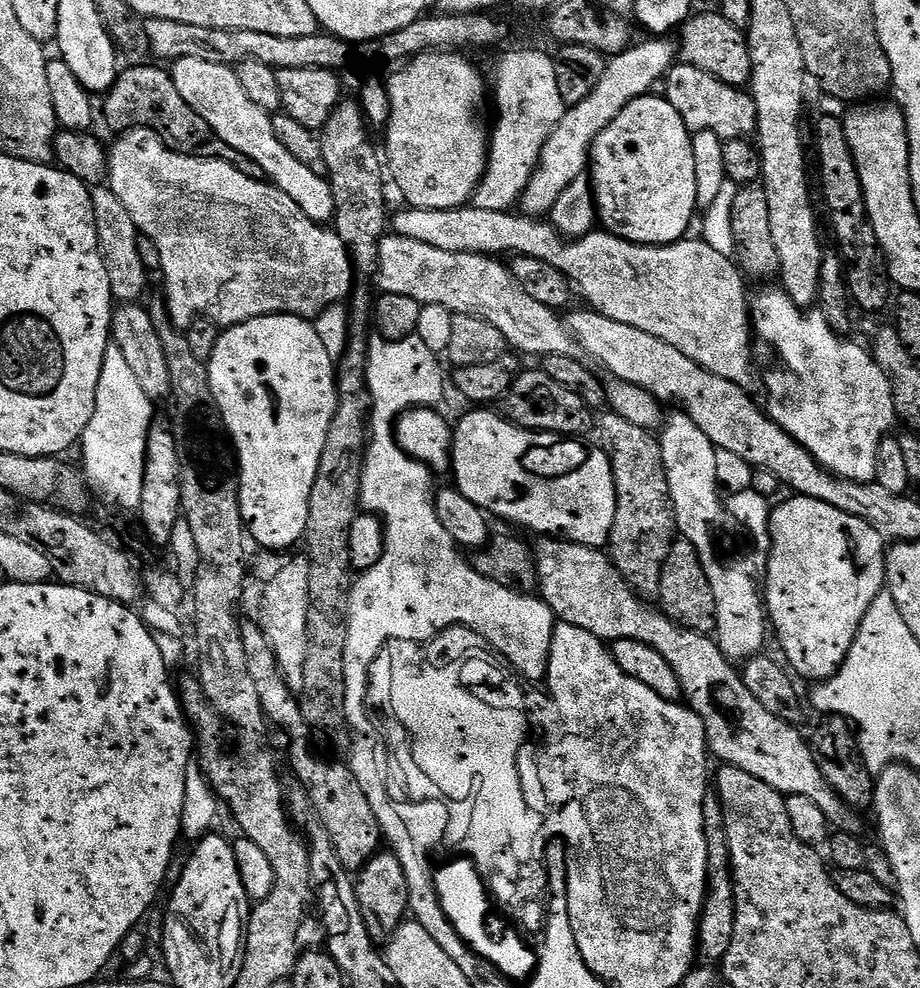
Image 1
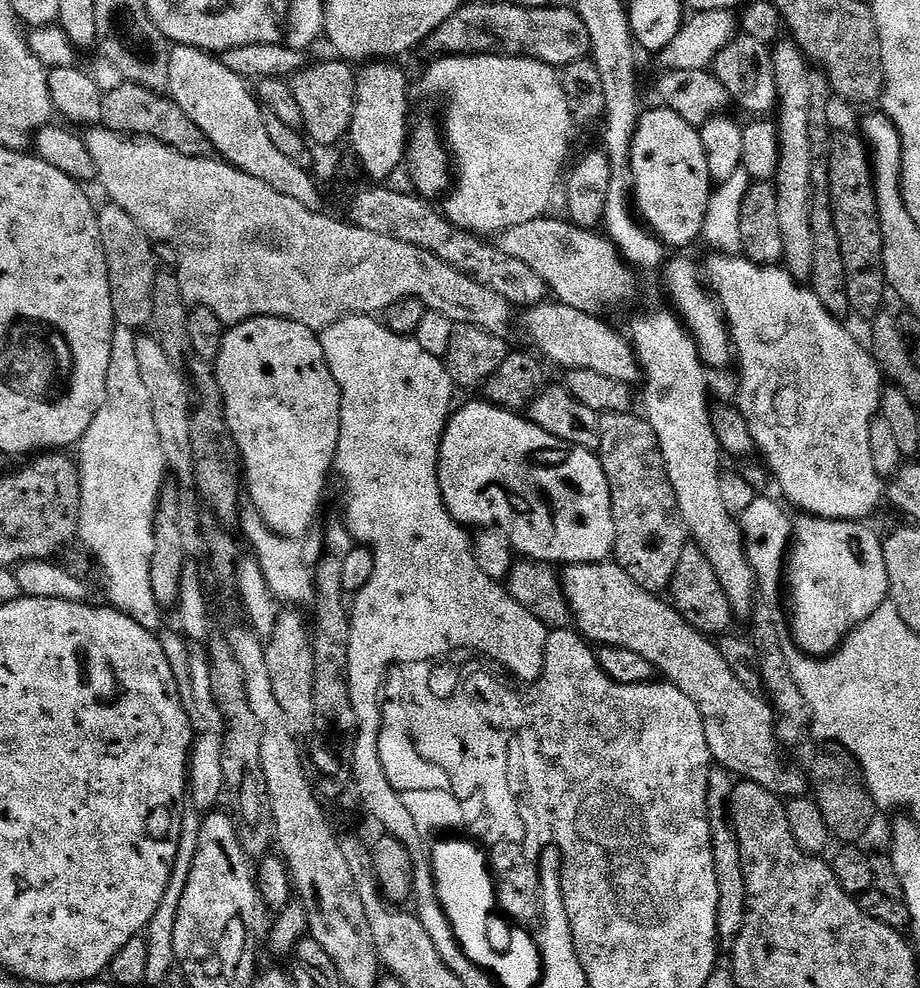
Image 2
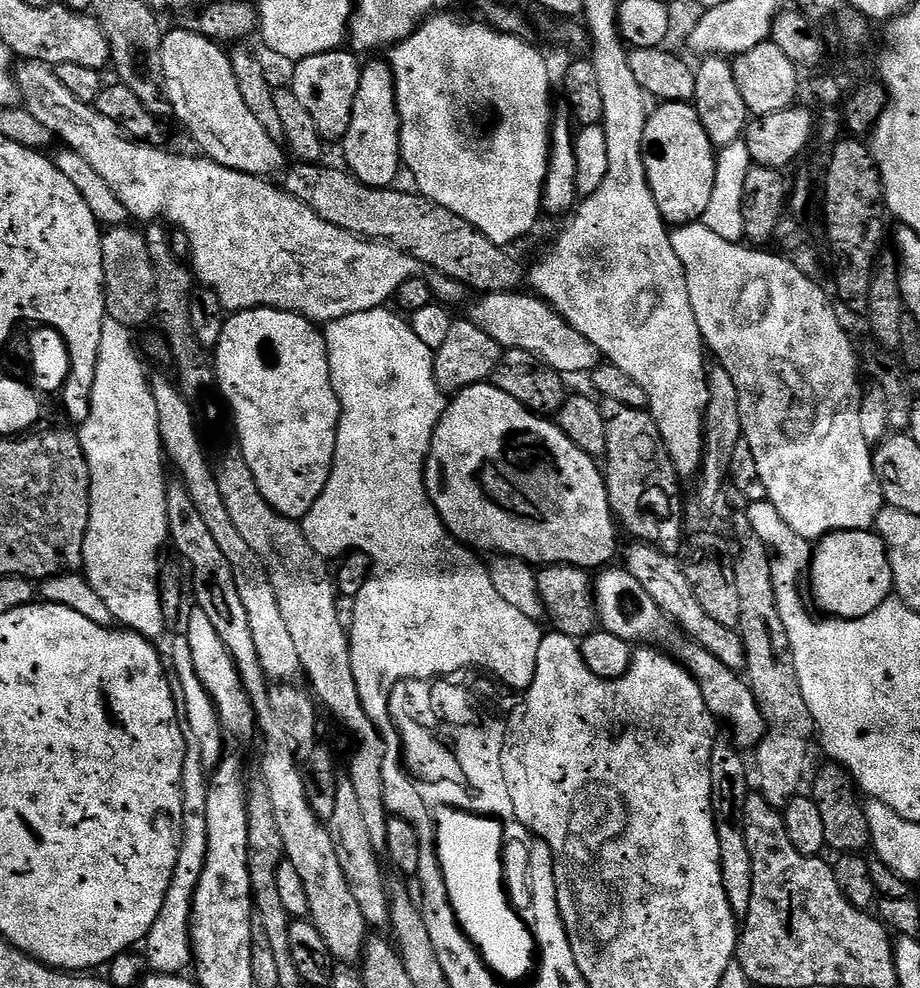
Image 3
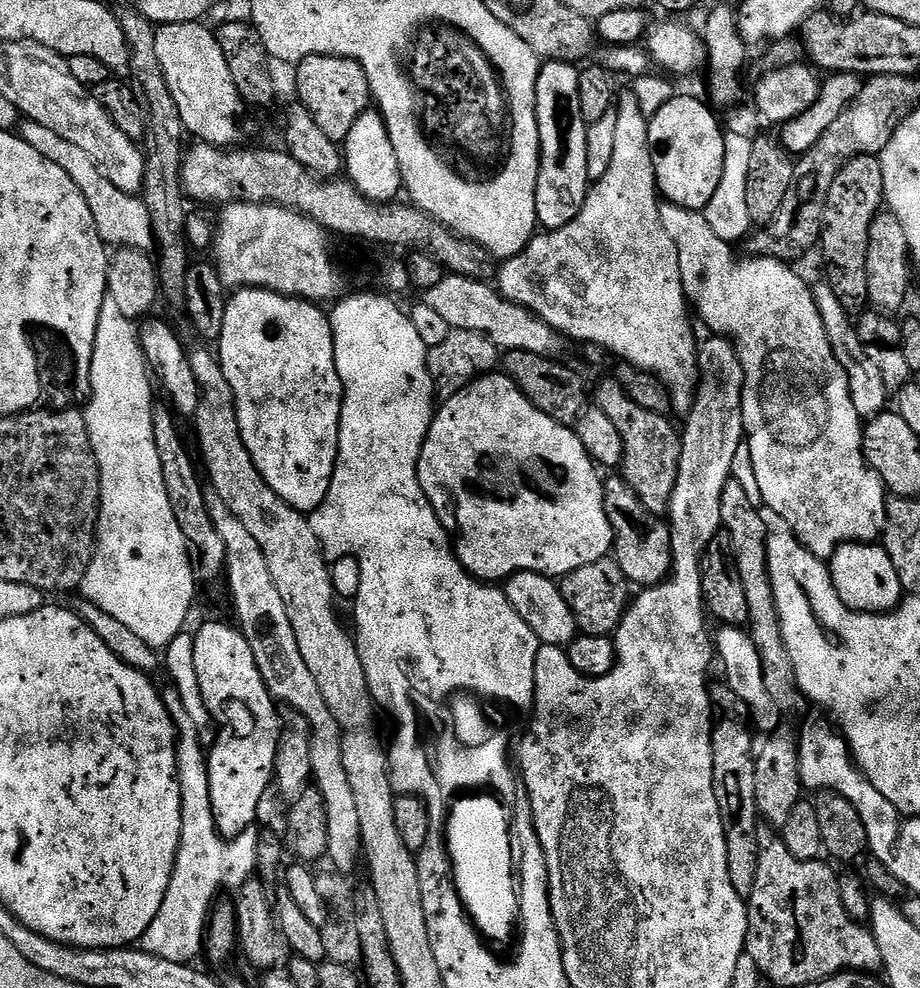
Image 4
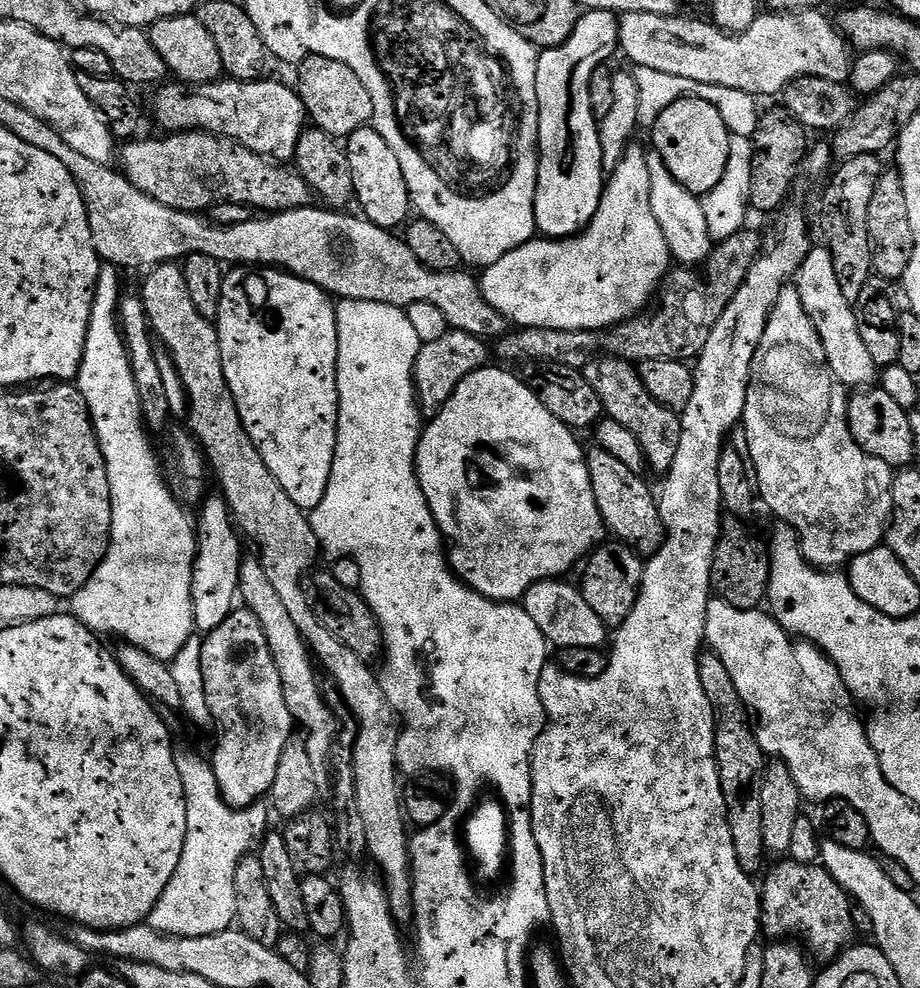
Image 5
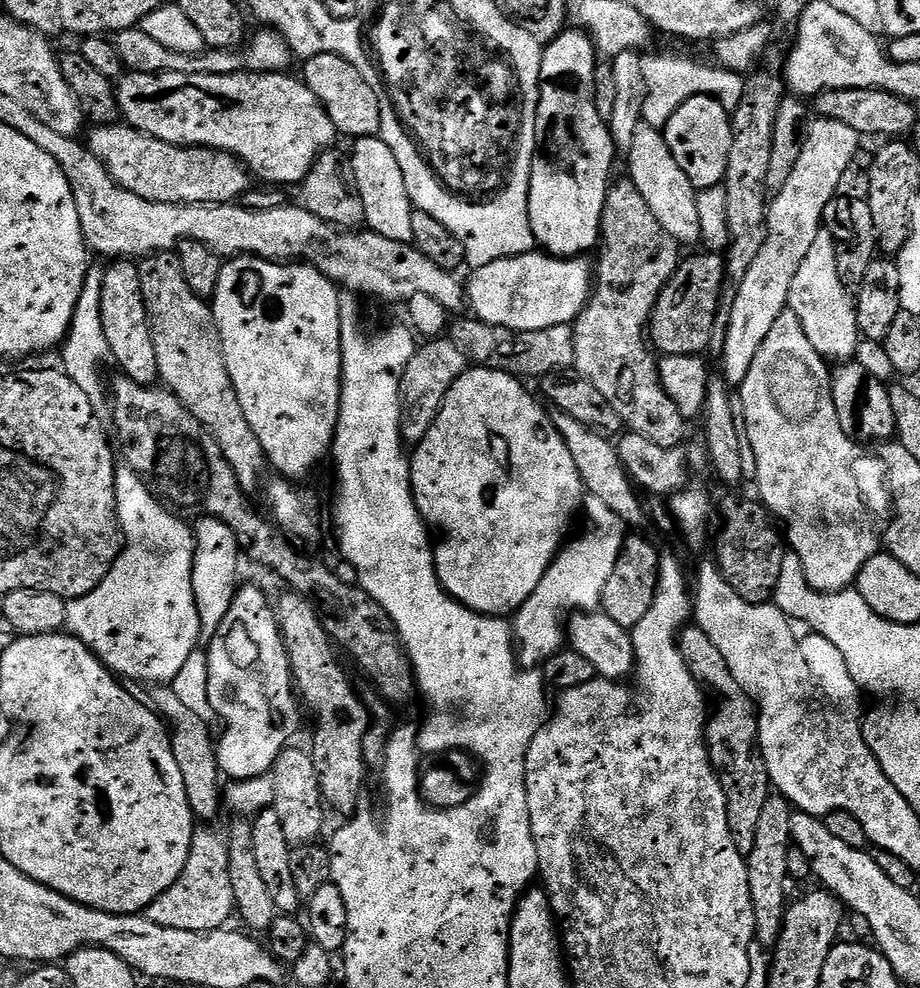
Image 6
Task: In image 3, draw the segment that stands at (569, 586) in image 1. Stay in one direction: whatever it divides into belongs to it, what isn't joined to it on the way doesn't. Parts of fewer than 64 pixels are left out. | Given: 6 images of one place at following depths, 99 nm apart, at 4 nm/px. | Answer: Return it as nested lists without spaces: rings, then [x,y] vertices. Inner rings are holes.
[[[605,567],[595,577],[594,591],[598,624],[603,631],[618,634],[618,638],[629,642],[656,642],[656,639],[665,639],[663,647],[696,679],[702,690],[702,698],[706,698],[706,706],[712,711],[712,715],[717,721],[724,723],[725,720],[732,727],[731,739],[741,749],[755,749],[760,739],[764,737],[764,719],[747,679],[741,673],[731,672],[726,666],[722,666],[722,662],[718,662],[718,658],[710,654],[710,650],[692,643],[683,632],[672,630],[668,636],[669,625],[666,623],[664,611],[656,605],[654,598],[650,598],[650,594],[646,594],[646,590],[642,590],[638,578],[634,578],[634,574],[630,574],[627,568]]]

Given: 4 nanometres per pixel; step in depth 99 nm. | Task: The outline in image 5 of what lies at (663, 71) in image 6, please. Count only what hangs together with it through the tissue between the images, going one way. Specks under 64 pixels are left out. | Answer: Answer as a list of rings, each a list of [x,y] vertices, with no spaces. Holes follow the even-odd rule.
[[[646,67],[633,69],[633,76],[639,88],[638,98],[638,120],[640,128],[650,130],[656,124],[662,112],[667,106],[683,99],[685,96],[696,95],[700,99],[710,102],[721,115],[729,133],[737,139],[750,140],[757,130],[760,117],[757,99],[746,94],[744,91],[732,90],[730,87],[706,86],[704,83],[691,82],[690,79],[677,78],[672,74],[659,73]]]

